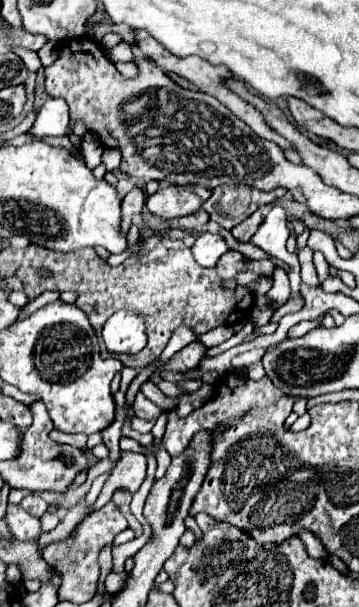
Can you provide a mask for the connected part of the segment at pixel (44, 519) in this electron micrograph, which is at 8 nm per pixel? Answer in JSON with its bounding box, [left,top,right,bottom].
[40,511,60,533]

